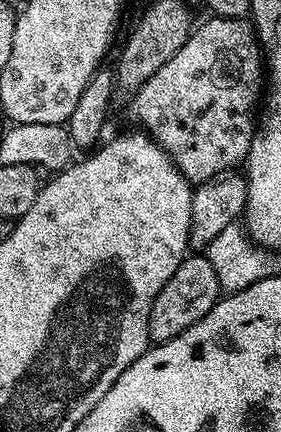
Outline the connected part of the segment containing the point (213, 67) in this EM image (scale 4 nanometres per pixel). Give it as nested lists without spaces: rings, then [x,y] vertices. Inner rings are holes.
[[[231,16],[208,19],[190,31],[187,42],[177,51],[175,58],[163,62],[163,66],[159,66],[159,70],[155,70],[155,74],[151,74],[151,78],[128,97],[129,116],[137,123],[134,125],[144,129],[161,146],[193,186],[204,184],[220,172],[244,165],[251,150],[255,117],[263,96],[263,49],[252,23]]]

